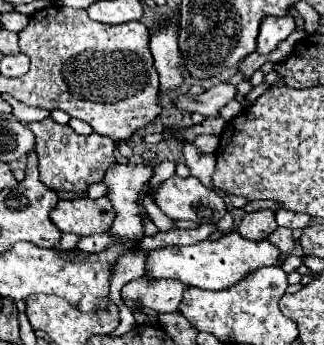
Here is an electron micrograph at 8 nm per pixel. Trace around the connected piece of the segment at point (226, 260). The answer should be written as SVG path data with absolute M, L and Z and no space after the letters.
M229 232L219 240L203 240L191 246L165 246L151 250L145 260L147 278L171 278L185 286L197 286L205 290L223 290L241 280L247 272L263 266L273 266L279 260L279 250L269 240L251 242L237 232Z

